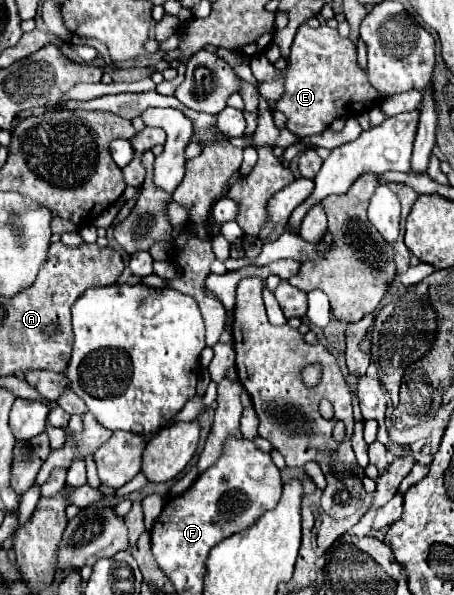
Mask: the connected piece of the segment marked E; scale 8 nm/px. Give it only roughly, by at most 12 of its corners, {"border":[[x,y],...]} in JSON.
{"border":[[302,24],[284,70],[260,84],[284,82],[272,110],[300,138],[382,100],[336,28]]}

